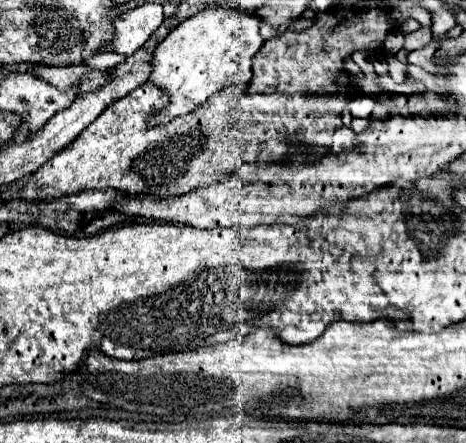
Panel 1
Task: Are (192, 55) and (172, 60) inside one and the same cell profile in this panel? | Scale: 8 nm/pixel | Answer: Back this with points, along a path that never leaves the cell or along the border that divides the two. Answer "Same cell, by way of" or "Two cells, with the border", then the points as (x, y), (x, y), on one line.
Same cell, by way of (182, 53)

